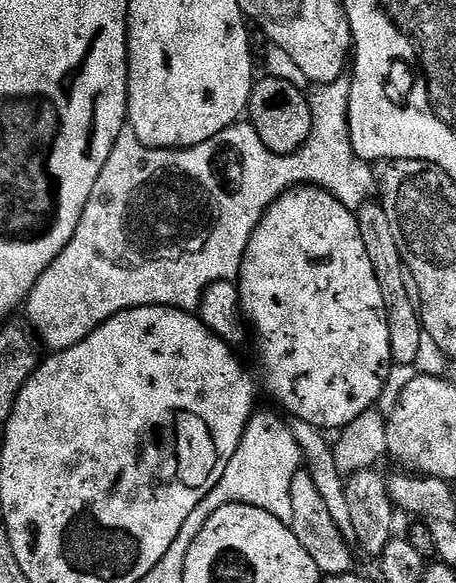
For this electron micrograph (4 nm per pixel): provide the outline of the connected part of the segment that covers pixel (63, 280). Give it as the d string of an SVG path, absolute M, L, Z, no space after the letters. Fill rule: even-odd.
M340 77L335 82L319 85L315 90L318 91L312 94L314 112L312 132L308 136L304 152L296 154L273 154L264 144L264 140L260 140L260 136L253 126L249 124L235 124L224 132L212 136L212 140L204 140L204 144L196 144L180 150L151 150L150 147L142 144L142 141L134 135L133 130L123 128L108 156L108 160L104 164L104 168L100 172L100 176L96 180L96 184L92 188L90 199L84 208L84 216L80 220L72 240L64 248L62 255L42 273L40 280L34 286L33 292L30 293L30 297L25 303L24 310L30 313L31 323L29 322L29 325L36 331L37 337L41 339L44 346L44 341L46 341L47 351L57 352L72 348L76 344L80 344L80 340L87 338L96 328L100 328L100 324L104 324L112 316L137 306L174 306L178 310L193 311L199 305L204 291L213 282L222 279L237 279L238 272L242 268L242 258L246 255L246 249L250 243L250 238L254 235L254 229L258 226L258 221L261 220L262 215L266 213L270 205L286 190L303 184L317 184L322 188L333 188L334 197L339 198L347 208L355 212L371 201L373 194L370 193L373 190L375 193L376 190L376 174L374 178L373 172L370 171L373 169L354 154L354 149L350 146L350 126L345 119L350 103L349 81L345 77Z

